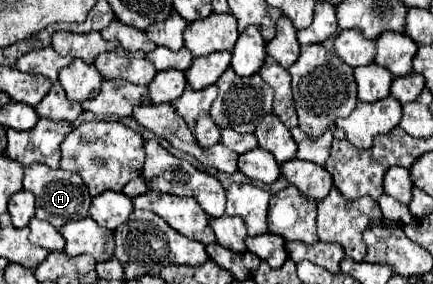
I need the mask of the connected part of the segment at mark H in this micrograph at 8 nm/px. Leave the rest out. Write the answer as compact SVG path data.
M32 163L24 171L24 189L34 193L34 197L36 197L36 217L52 223L56 229L66 225L68 221L84 219L88 215L90 195L88 195L86 185L82 183L82 177L78 173L50 169L42 163Z

